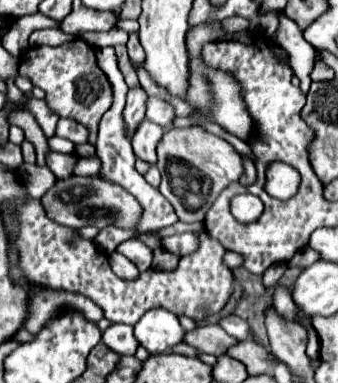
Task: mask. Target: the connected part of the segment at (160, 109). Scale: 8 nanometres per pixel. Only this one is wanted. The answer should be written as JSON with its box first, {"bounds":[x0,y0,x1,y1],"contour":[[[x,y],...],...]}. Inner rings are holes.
{"bounds":[146,97,174,129],"contour":[[[148,97],[146,119],[150,119],[152,123],[158,123],[164,129],[168,129],[172,119],[174,119],[174,107],[168,101],[160,99],[160,97]]]}

